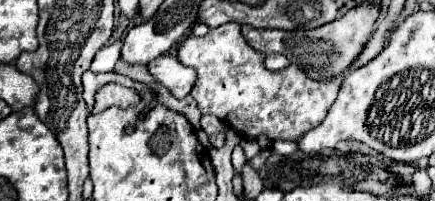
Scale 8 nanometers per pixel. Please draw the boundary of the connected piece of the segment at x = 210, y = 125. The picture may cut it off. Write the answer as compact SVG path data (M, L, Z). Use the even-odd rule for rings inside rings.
M205 115L200 120L201 129L204 130L208 135L216 134L218 132L226 133L227 126L213 115Z

